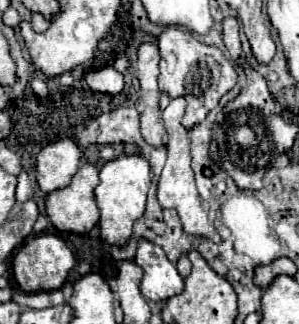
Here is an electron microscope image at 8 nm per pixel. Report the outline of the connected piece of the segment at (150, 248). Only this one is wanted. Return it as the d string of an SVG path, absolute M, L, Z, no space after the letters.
M139 240L135 264L145 270L141 294L147 300L169 300L171 296L183 292L183 278L179 276L177 268L167 260L161 246L149 240Z

